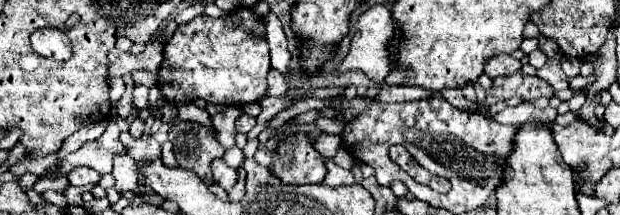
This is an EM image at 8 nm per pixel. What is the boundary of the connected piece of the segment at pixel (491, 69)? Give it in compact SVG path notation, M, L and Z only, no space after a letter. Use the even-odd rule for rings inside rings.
M498 54L494 58L490 58L486 62L486 68L484 68L484 74L490 76L490 78L498 78L498 76L510 76L514 72L520 70L520 60L516 60L514 56L510 54Z

